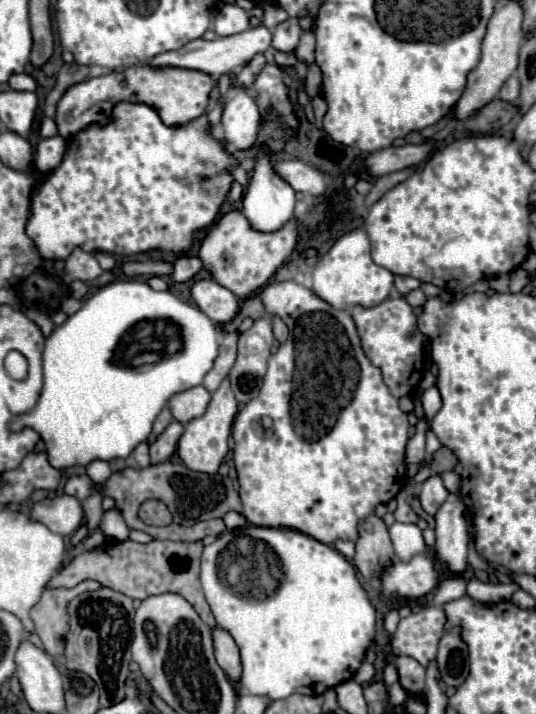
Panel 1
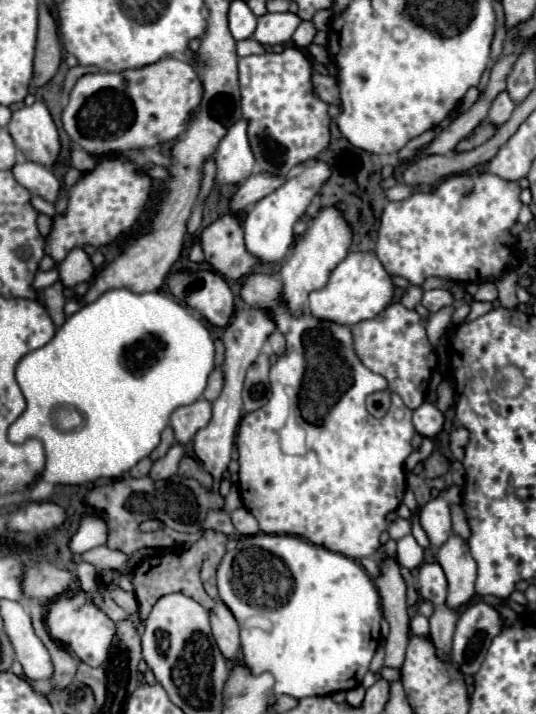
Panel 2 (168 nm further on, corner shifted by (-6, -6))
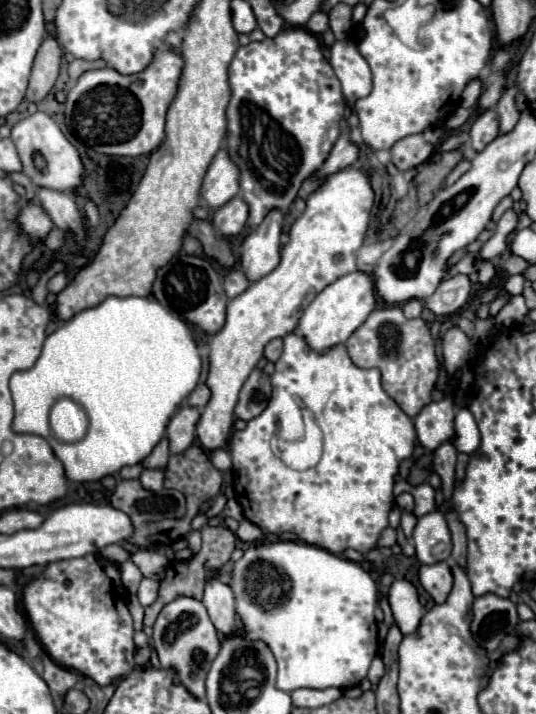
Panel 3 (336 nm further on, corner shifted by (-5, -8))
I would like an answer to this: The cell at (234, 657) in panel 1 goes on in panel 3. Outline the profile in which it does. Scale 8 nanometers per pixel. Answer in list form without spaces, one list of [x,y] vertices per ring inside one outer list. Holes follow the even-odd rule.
[[[217,576],[207,578],[201,602],[205,604],[215,628],[225,636],[231,634],[235,626],[235,598],[229,584]]]

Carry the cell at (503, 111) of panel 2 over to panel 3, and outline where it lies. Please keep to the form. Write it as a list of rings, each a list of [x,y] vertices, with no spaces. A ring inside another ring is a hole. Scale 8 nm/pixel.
[[[485,110],[481,116],[477,116],[469,130],[469,136],[473,152],[481,152],[489,142],[493,142],[499,136],[499,120],[495,110]]]

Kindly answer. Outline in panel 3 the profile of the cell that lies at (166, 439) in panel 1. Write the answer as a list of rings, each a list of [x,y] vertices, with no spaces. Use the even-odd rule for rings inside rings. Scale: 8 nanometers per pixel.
[[[143,470],[139,476],[139,482],[145,490],[159,492],[163,488],[163,472],[161,470]]]

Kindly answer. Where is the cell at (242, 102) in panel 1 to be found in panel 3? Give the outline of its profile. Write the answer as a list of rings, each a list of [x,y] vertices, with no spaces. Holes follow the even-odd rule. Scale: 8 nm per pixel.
[[[221,148],[205,174],[201,186],[201,198],[205,200],[207,208],[217,210],[237,194],[239,194],[239,170],[231,166],[231,158],[227,158],[227,150]]]

